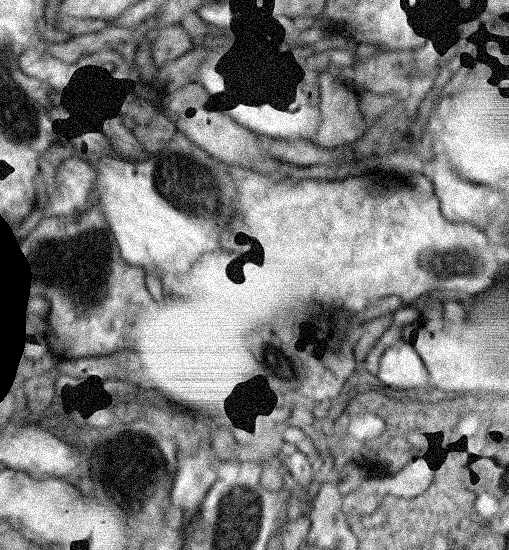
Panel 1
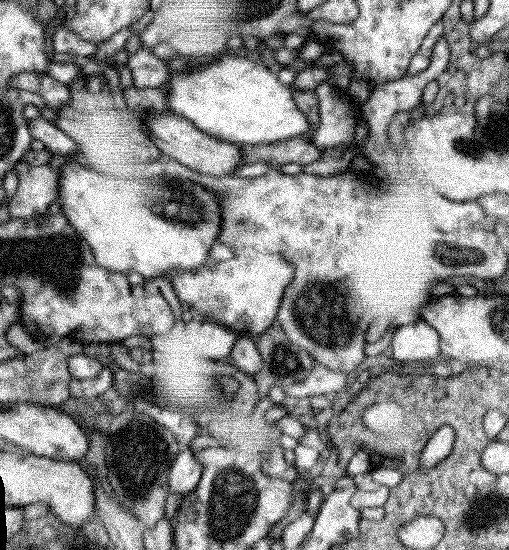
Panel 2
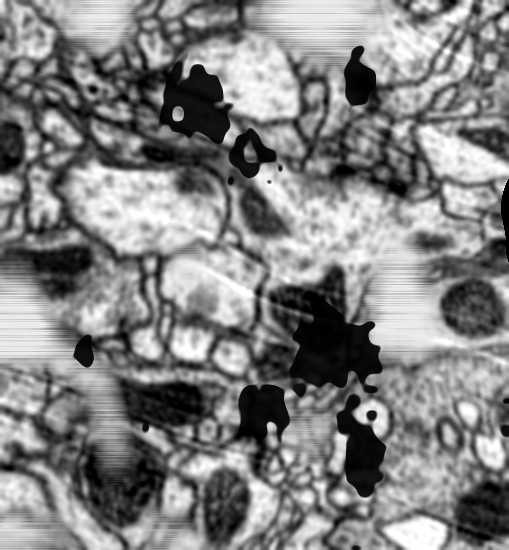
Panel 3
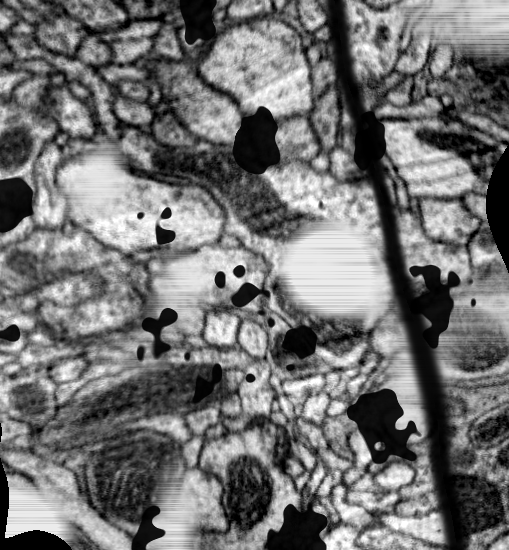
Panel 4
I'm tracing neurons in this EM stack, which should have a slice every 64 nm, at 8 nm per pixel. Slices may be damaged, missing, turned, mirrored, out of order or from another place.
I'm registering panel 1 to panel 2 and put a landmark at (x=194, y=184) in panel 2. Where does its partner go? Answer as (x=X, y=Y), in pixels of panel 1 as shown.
(x=199, y=164)

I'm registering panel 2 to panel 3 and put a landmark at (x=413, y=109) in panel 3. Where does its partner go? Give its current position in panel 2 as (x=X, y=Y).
(x=397, y=110)

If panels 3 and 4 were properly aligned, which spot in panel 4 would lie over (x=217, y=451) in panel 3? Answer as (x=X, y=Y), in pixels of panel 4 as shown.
(x=241, y=440)

